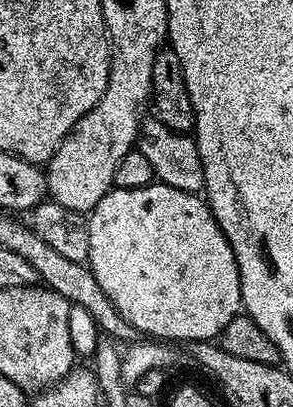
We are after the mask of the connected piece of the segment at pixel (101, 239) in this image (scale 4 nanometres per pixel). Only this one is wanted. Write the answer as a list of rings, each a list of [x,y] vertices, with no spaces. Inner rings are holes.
[[[154,183],[147,187],[135,187],[134,189],[118,189],[116,187],[109,190],[103,199],[99,199],[93,212],[88,214],[89,223],[89,259],[87,266],[94,273],[98,280],[99,287],[107,295],[107,299],[118,309],[119,315],[136,327],[138,334],[148,335],[153,339],[164,339],[169,343],[184,343],[186,341],[207,341],[220,335],[227,323],[242,312],[241,308],[241,288],[239,287],[239,267],[235,263],[235,255],[231,251],[231,243],[223,235],[219,223],[215,223],[213,213],[208,204],[198,194],[179,191],[170,185]]]

